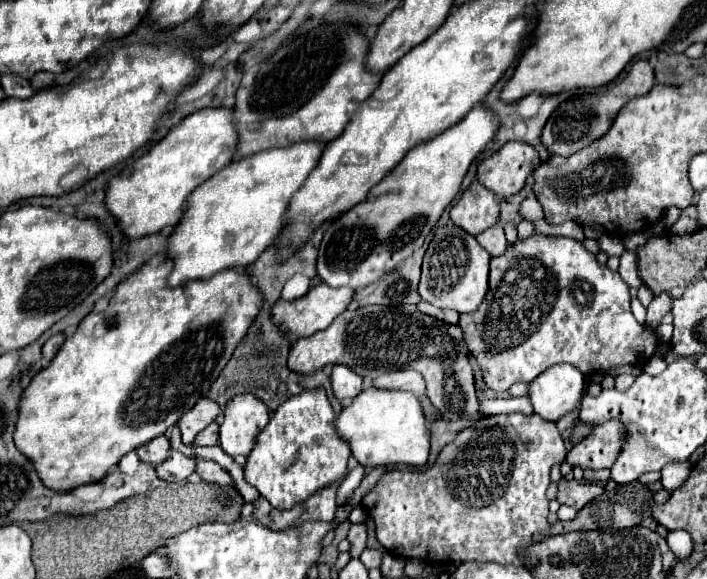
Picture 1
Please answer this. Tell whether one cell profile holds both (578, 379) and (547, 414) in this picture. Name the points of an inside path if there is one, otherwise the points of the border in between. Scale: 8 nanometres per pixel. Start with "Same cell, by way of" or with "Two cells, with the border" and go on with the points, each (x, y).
Same cell, by way of (569, 394), (547, 409)

